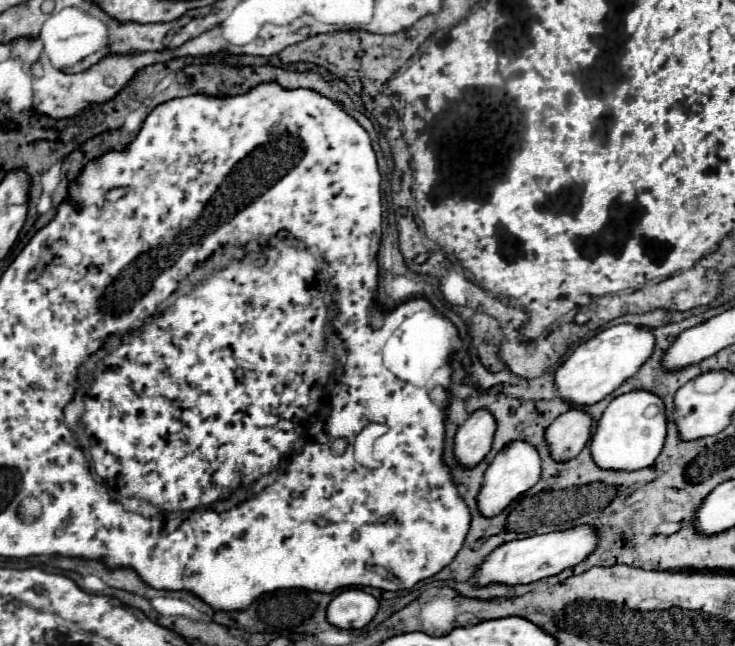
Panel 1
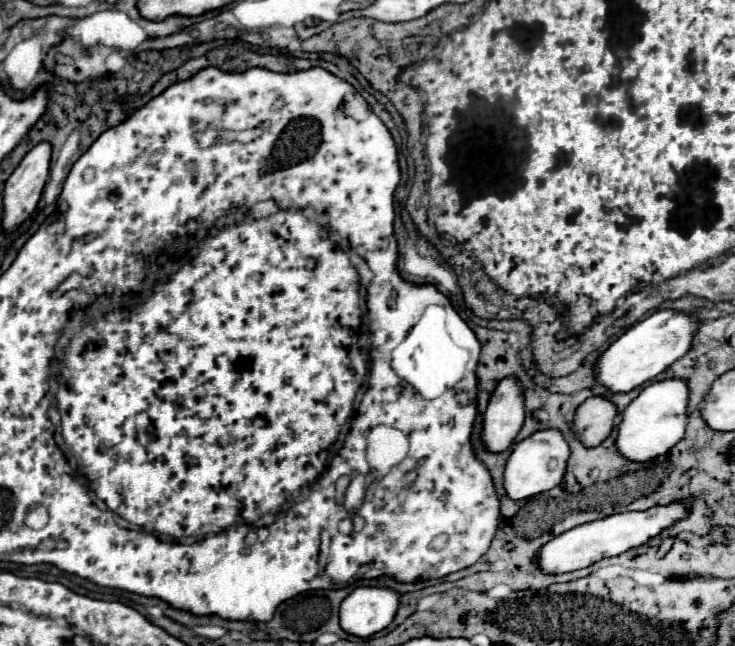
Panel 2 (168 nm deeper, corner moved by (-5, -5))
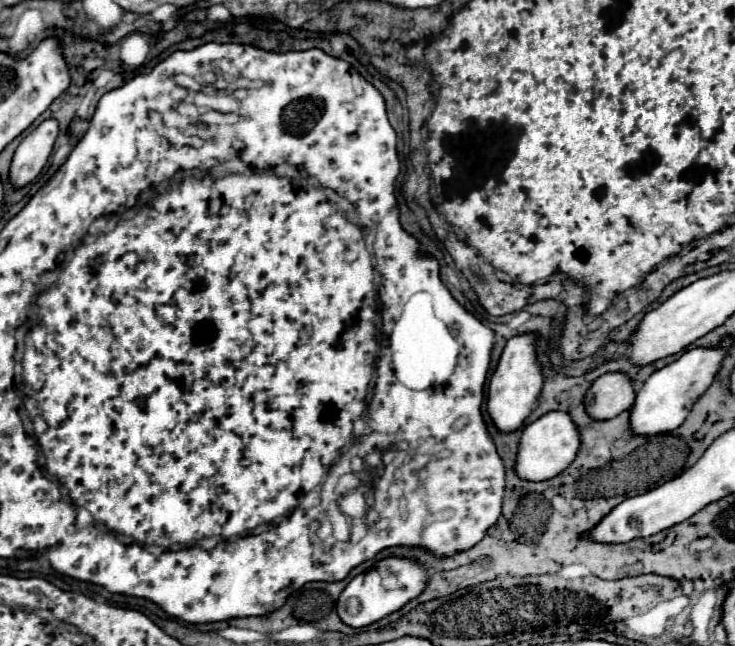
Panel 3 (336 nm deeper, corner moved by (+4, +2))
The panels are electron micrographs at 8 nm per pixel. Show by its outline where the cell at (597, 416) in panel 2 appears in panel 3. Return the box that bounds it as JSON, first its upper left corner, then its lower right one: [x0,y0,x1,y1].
[586,372,636,420]

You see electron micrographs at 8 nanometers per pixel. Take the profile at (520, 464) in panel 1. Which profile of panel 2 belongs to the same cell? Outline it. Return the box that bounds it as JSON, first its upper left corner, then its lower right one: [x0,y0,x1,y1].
[503,429,569,501]

